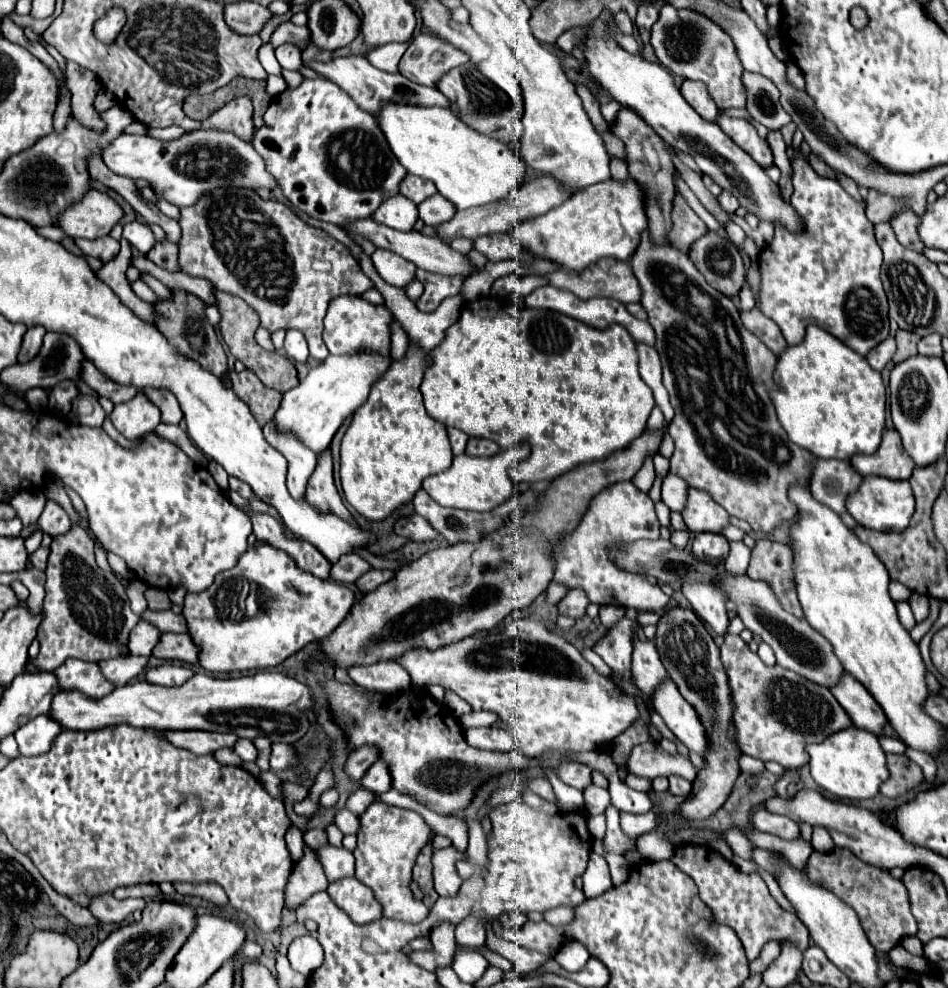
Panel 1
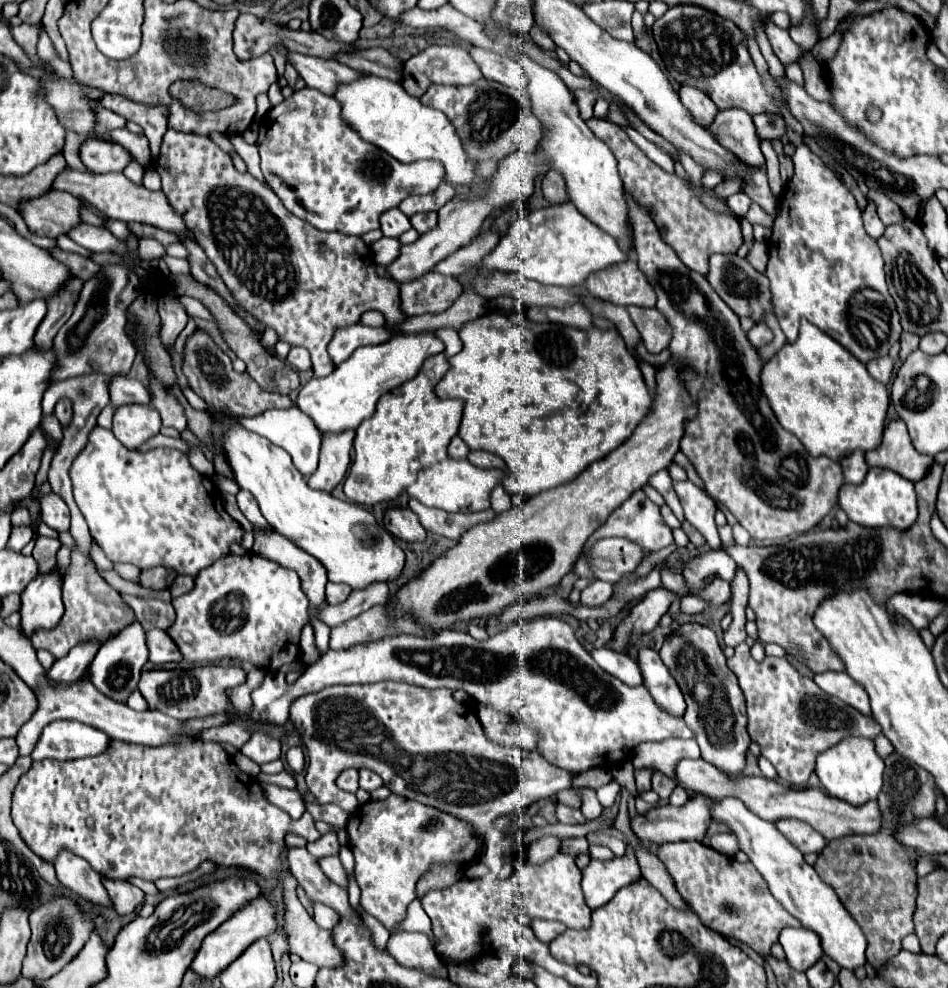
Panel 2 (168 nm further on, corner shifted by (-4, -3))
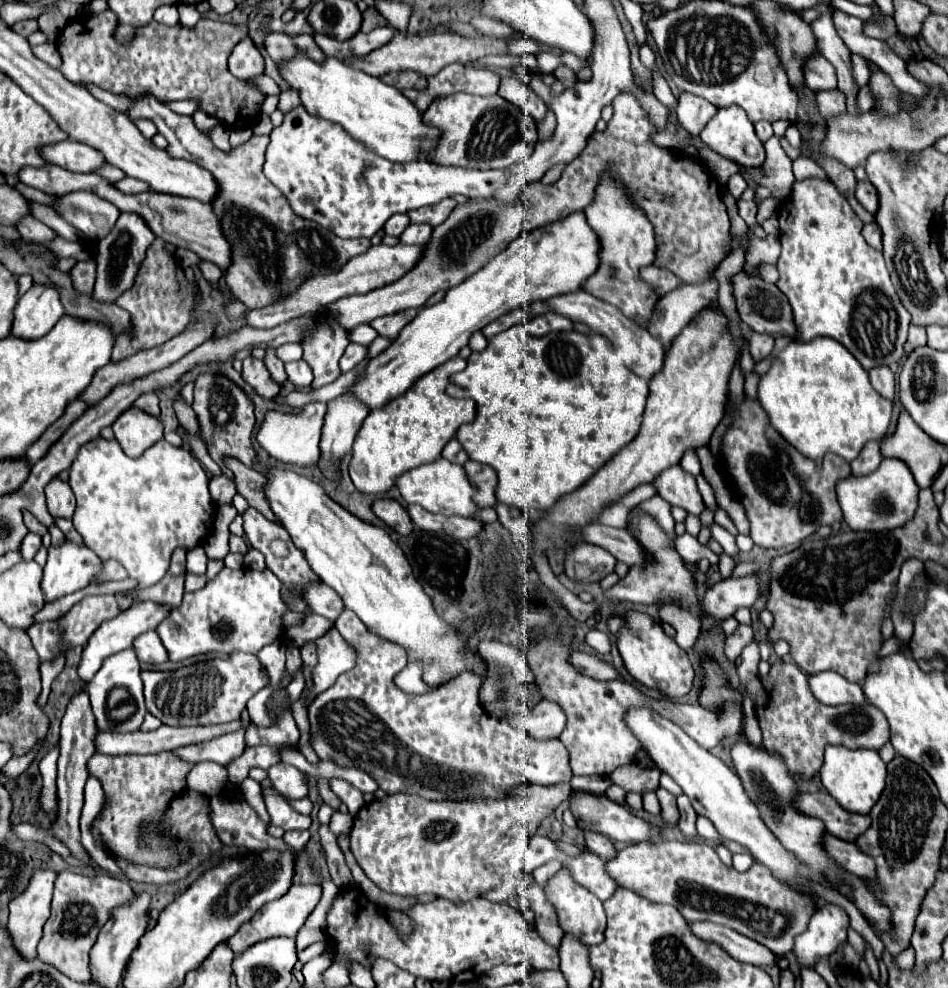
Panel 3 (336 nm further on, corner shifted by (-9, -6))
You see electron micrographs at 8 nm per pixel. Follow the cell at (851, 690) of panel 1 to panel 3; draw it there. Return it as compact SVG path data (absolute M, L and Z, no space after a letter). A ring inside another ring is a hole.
M822 671L808 677L810 689L816 699L820 699L824 705L864 705L866 697L858 683L850 683L842 675L836 675L836 671Z

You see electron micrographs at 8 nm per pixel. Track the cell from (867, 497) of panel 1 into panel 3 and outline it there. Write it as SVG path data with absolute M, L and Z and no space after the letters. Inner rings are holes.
M884 459L874 473L864 477L846 477L844 481L836 483L838 503L844 511L844 521L854 531L888 531L902 527L916 513L918 491L920 487L900 459Z

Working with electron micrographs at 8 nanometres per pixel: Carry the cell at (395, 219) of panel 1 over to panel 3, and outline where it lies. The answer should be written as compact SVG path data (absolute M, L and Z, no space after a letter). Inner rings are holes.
M398 213L398 215L392 215L392 217L386 221L386 225L384 225L384 231L386 231L386 235L400 237L408 225L410 225L410 219L408 219L408 215L402 215L402 213Z

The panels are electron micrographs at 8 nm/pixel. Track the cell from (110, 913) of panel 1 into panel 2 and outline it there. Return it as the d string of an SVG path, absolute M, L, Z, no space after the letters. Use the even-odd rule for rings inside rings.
M61 850L53 866L55 866L59 882L67 886L71 892L99 906L111 906L107 890L101 884L99 872L95 872L87 860L83 860L81 856L69 850Z

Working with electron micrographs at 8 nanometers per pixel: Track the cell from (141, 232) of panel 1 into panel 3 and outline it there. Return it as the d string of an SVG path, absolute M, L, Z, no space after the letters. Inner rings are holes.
M76 191L60 197L56 211L92 241L104 239L120 217L116 205L88 191Z

